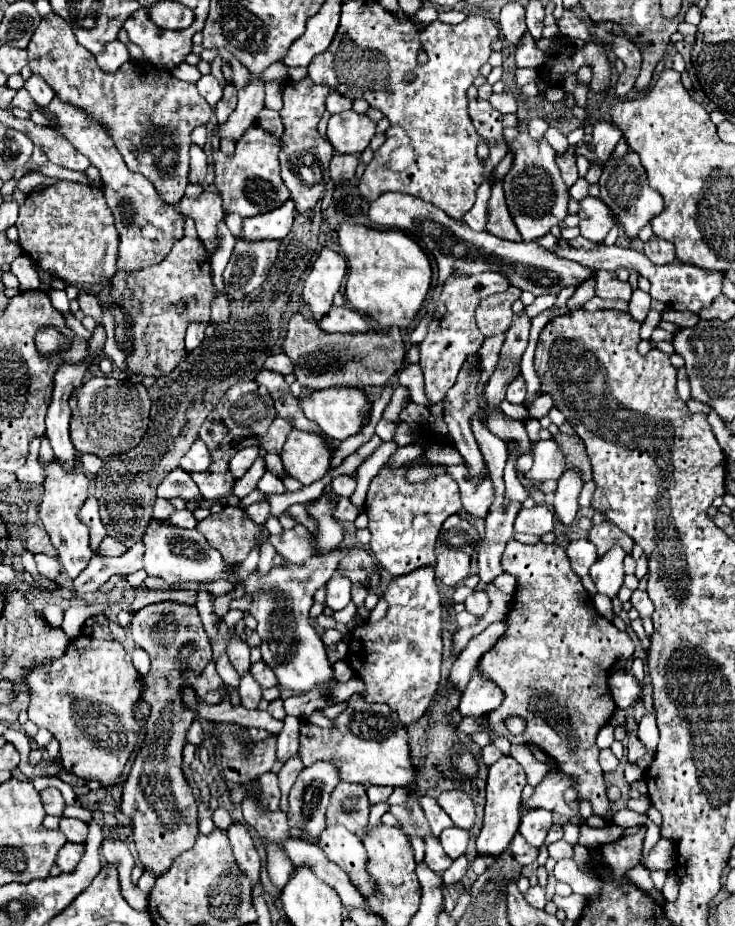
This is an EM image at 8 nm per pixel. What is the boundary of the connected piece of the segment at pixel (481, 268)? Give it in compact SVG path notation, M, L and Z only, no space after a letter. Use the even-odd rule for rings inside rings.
M384 192L376 200L370 202L368 218L372 224L376 224L380 228L406 230L406 232L414 234L426 246L426 250L436 258L438 284L434 288L426 314L422 316L418 328L414 328L414 332L410 334L410 340L416 344L420 344L422 338L428 334L428 324L432 320L438 296L442 292L442 282L446 282L448 276L452 276L452 274L470 276L470 274L482 274L482 272L498 272L508 278L510 286L516 286L520 290L530 290L534 296L558 294L560 288L564 288L568 284L580 284L586 278L594 276L590 270L586 270L578 262L560 258L552 250L534 246L534 242L510 242L510 240L502 240L490 232L474 232L466 226L464 220L454 220L454 218L446 216L434 204L428 204L416 196Z

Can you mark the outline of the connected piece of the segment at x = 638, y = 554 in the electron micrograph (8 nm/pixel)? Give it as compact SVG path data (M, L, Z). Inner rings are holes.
M634 546L632 558L636 560L636 572L634 572L636 578L644 578L646 572L648 572L648 556L646 556L638 546Z

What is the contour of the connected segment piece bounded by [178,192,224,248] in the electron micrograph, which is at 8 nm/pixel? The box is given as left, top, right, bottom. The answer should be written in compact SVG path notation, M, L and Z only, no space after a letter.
M202 192L200 198L192 200L192 198L182 198L182 202L178 204L178 210L190 218L196 220L196 230L198 230L198 238L204 244L220 244L220 236L218 236L218 224L224 220L224 212L222 212L222 202L218 198L218 194L214 192Z

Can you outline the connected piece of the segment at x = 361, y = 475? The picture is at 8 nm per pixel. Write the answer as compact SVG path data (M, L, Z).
M392 440L392 442L384 442L374 454L370 454L370 456L360 464L356 470L357 486L355 492L350 497L353 505L356 507L364 506L372 478L378 474L380 466L382 466L384 462L388 462L388 458L396 452L396 448L398 448L398 444L396 444L394 440Z

